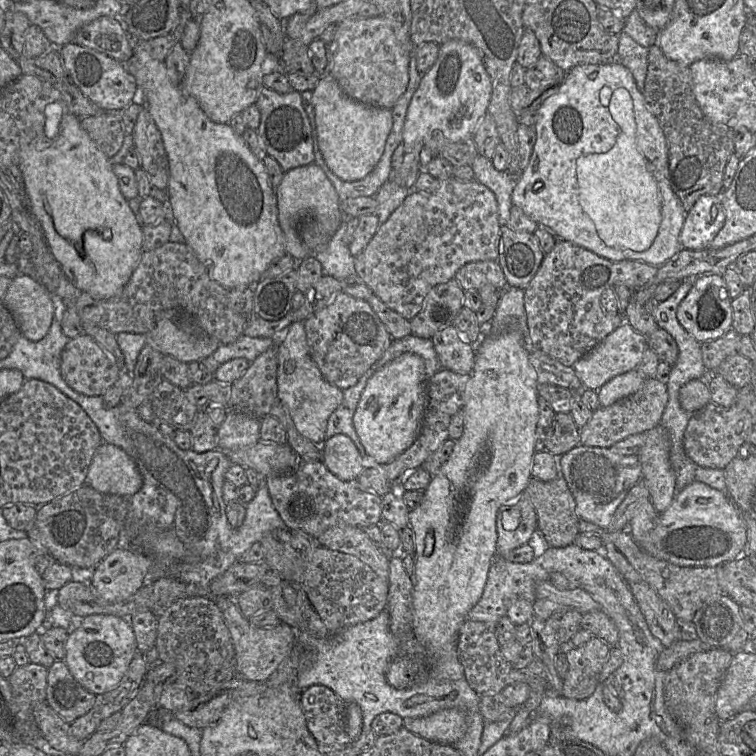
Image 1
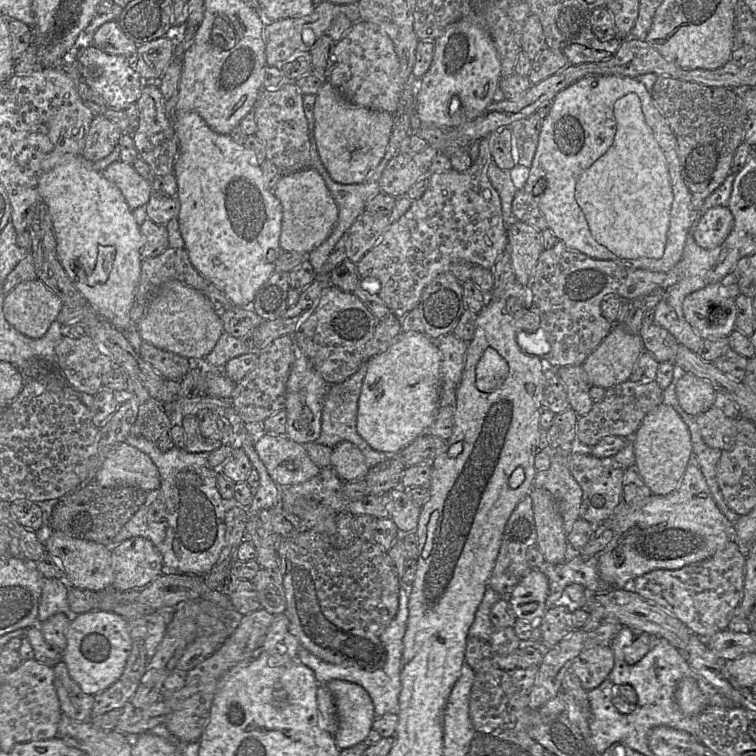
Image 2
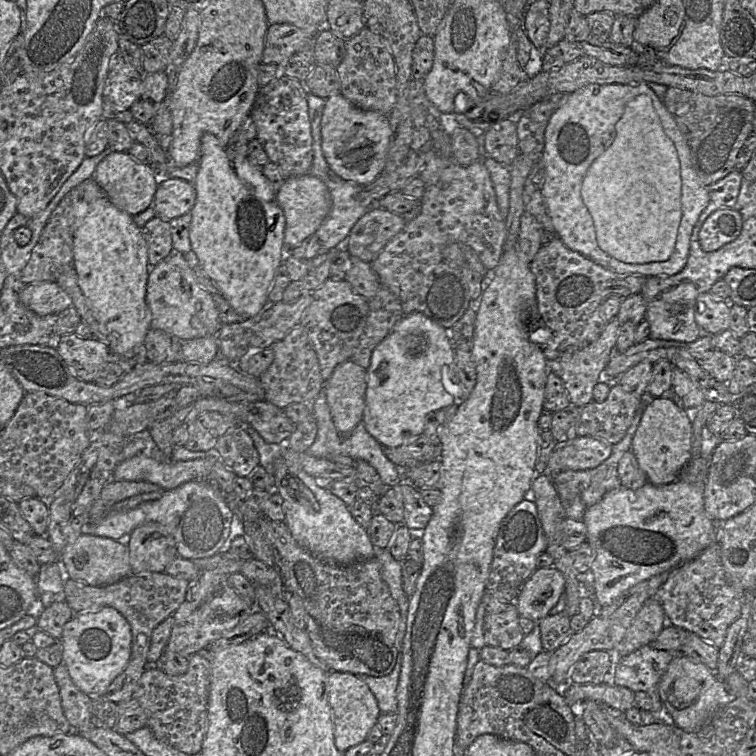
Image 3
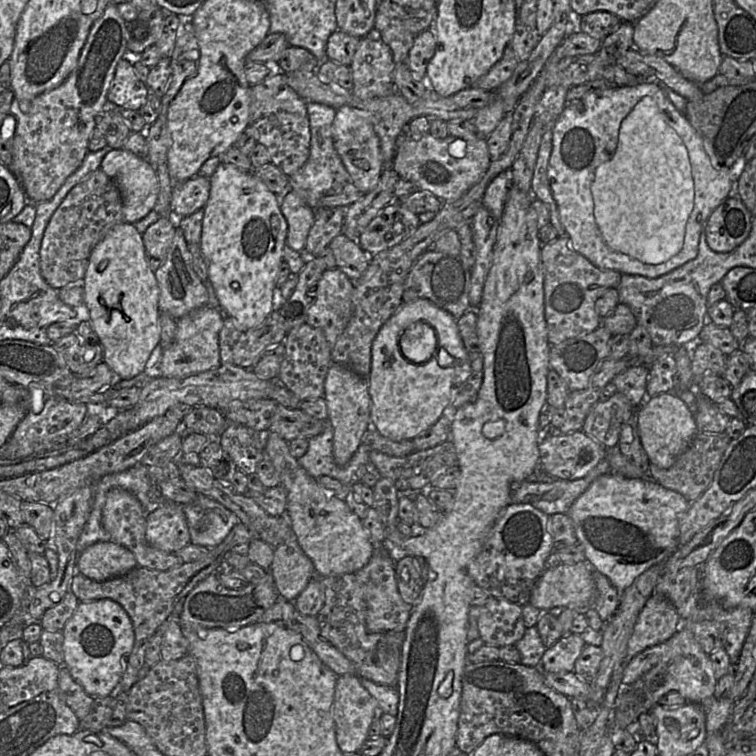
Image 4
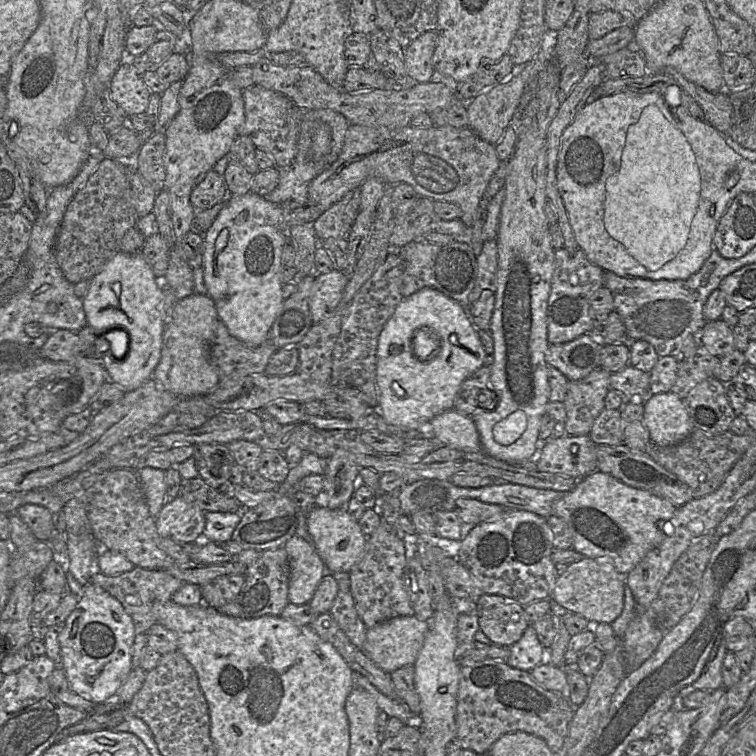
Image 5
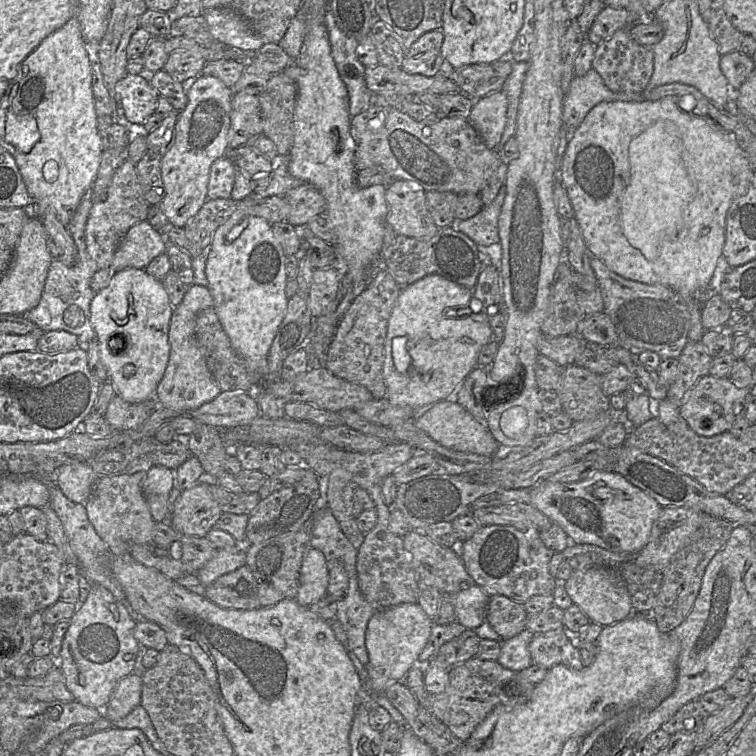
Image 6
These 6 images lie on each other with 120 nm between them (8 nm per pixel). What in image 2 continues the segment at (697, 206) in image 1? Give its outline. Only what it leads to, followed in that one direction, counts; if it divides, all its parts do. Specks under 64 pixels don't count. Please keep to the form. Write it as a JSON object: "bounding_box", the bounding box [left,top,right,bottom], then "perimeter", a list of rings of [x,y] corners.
{"bounding_box":[693,206,734,249],"perimeter":[[[715,206],[708,209],[693,232],[696,243],[704,249],[713,249],[720,246],[734,225],[731,211],[724,206]]]}

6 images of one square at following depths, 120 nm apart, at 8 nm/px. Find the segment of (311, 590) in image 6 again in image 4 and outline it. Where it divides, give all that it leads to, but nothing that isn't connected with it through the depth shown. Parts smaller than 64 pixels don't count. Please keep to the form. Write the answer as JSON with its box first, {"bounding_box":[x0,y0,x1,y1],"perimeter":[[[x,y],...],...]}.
{"bounding_box":[268,541,316,602],"perimeter":[[[297,541],[286,542],[274,549],[268,572],[280,596],[290,602],[294,602],[316,575],[312,561]]]}

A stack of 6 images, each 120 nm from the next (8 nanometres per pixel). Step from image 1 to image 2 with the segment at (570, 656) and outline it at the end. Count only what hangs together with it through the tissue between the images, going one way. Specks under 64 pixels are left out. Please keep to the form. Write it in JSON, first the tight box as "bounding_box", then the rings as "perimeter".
{"bounding_box":[571,645,614,691],"perimeter":[[[612,645],[595,646],[581,652],[571,665],[586,691],[598,687],[605,681],[614,665]]]}

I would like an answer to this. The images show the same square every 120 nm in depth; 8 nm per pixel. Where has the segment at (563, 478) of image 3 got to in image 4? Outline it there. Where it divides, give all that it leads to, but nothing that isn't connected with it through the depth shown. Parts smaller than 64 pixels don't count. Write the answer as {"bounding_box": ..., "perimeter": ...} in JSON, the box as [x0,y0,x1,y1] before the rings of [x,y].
{"bounding_box":[511,457,611,516],"perimeter":[[[606,457],[584,478],[538,482],[526,480],[511,491],[511,503],[531,504],[548,516],[567,514],[574,501],[581,496],[599,476],[611,473]]]}

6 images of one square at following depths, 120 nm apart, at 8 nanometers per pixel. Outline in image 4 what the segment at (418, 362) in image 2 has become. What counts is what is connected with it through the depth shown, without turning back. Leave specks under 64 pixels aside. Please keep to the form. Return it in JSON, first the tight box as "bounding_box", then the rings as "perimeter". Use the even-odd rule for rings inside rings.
{"bounding_box":[367,298,471,441],"perimeter":[[[424,298],[402,303],[383,324],[372,343],[371,370],[367,378],[371,428],[393,441],[413,440],[446,413],[456,388],[471,371],[471,359],[459,334],[457,320],[449,312]],[[417,322],[430,325],[437,336],[436,352],[424,364],[405,359],[399,346],[405,330]]]}

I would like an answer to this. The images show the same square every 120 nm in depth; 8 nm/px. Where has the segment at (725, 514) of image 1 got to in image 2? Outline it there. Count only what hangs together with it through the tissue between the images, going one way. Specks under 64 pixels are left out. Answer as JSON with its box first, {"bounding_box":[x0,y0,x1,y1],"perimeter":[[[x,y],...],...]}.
{"bounding_box":[597,452,732,589],"perimeter":[[[693,452],[674,492],[665,496],[651,495],[642,507],[631,507],[622,500],[611,515],[611,523],[613,538],[597,556],[600,579],[611,589],[629,588],[635,578],[652,570],[677,570],[703,561],[724,549],[732,540],[732,524],[715,503]]]}

